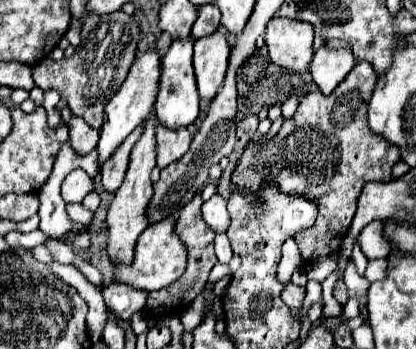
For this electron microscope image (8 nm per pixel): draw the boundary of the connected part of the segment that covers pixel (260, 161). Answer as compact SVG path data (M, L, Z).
M358 62L330 96L324 96L320 90L310 92L300 102L294 118L284 120L272 140L250 142L232 170L232 188L244 192L250 204L260 206L258 198L264 184L278 186L280 192L298 194L318 204L314 226L294 236L304 264L340 250L350 230L362 186L370 180L392 180L392 166L400 160L400 152L394 144L388 144L368 130L366 110L376 80L374 68L368 62Z

